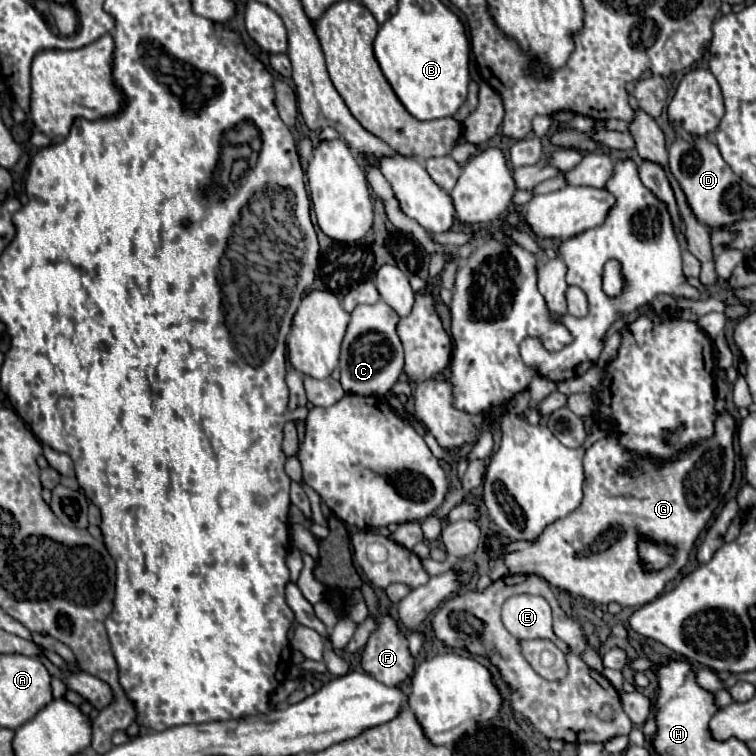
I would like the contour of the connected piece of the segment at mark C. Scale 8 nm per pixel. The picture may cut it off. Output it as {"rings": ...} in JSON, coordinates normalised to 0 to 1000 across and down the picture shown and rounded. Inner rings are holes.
{"rings":[[[497,399],[489,405],[476,402],[466,410],[466,421],[458,444],[452,450],[452,466],[450,466],[450,508],[455,519],[479,521],[479,524],[508,524],[526,505],[534,487],[534,463],[524,442],[524,426],[526,426],[526,415],[508,399]]]}

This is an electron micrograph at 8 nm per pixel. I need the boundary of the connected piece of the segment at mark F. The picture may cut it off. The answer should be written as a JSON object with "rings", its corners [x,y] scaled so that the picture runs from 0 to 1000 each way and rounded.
{"rings":[[[508,815],[479,862],[479,884],[511,907],[537,902],[548,889],[540,847],[519,815]]]}

